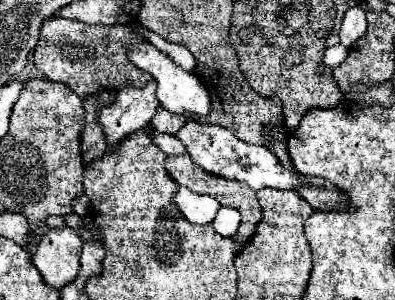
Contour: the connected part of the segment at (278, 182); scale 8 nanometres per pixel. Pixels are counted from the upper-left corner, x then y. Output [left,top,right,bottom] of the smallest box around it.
[176,119,302,191]

